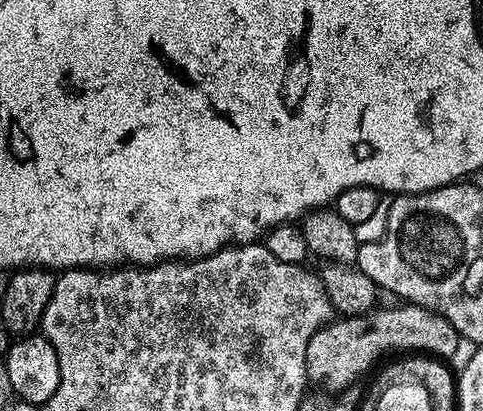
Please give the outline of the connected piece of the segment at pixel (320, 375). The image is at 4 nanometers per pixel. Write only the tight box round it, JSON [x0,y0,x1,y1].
[306,305,458,393]

